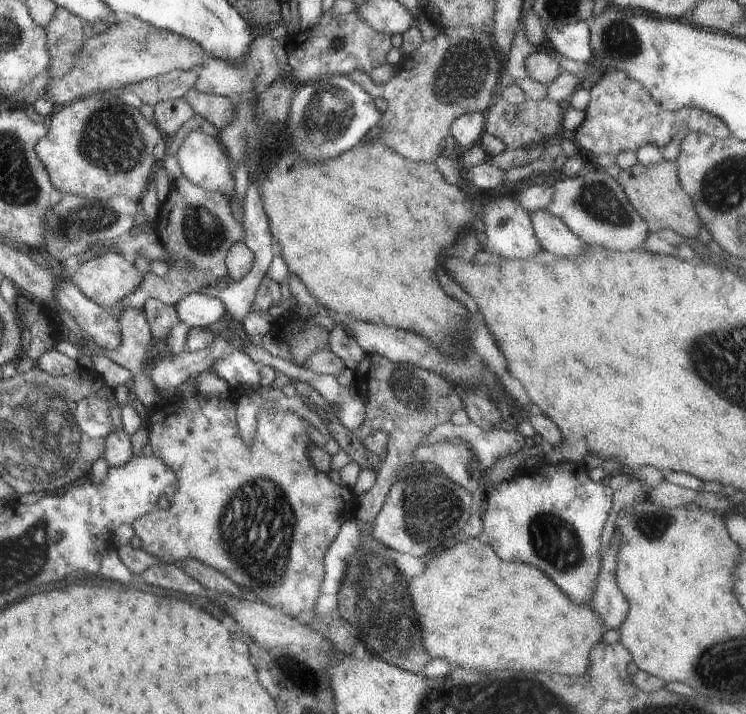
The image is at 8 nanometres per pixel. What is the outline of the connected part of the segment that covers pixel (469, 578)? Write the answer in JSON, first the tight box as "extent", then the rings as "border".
{"extent":[407,538,606,676],"border":[[[467,538],[451,548],[447,548],[445,552],[438,550],[435,557],[428,560],[425,572],[413,580],[408,580],[407,592],[411,594],[411,602],[413,602],[413,612],[417,616],[417,624],[419,624],[420,639],[423,640],[423,650],[432,658],[445,658],[449,660],[451,666],[459,664],[457,667],[473,668],[479,672],[489,672],[489,670],[529,670],[529,672],[557,672],[557,674],[567,674],[567,676],[581,676],[587,668],[589,668],[589,652],[595,644],[601,643],[601,636],[606,632],[601,624],[601,618],[591,610],[588,604],[577,604],[571,602],[541,570],[537,570],[535,566],[527,566],[527,564],[513,564],[513,562],[503,562],[499,560],[493,550],[487,544],[477,542],[477,538]]]}

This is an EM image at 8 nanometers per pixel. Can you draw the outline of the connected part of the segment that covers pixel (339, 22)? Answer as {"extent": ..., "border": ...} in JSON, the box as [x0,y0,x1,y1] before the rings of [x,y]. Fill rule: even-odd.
{"extent":[284,10,391,84],"border":[[[355,10],[331,17],[327,24],[321,24],[321,26],[313,25],[304,31],[298,31],[284,38],[285,62],[293,75],[289,79],[296,84],[310,83],[331,76],[346,76],[353,72],[353,70],[359,70],[359,72],[367,74],[373,68],[377,68],[377,66],[381,66],[384,63],[385,54],[387,54],[391,47],[390,35],[375,32],[373,28],[367,26],[359,18],[359,14]]]}

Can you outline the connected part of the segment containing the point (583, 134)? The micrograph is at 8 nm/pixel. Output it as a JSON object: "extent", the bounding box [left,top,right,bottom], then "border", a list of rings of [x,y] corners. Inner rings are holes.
{"extent":[568,70,730,159],"border":[[[619,70],[601,71],[600,79],[588,92],[585,118],[568,138],[577,148],[587,150],[592,159],[601,154],[613,154],[616,157],[619,152],[625,150],[635,152],[641,144],[651,144],[662,149],[680,129],[686,129],[688,133],[701,132],[717,140],[723,140],[730,135],[720,118],[699,108],[680,108],[674,111],[661,108],[649,98],[647,90],[639,82],[631,80],[629,76],[625,76],[625,72]]]}

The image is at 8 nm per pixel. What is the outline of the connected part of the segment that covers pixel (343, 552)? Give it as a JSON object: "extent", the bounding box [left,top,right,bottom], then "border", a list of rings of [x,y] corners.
{"extent":[319,518,359,596],"border":[[[352,518],[339,527],[335,538],[325,551],[322,562],[323,578],[319,585],[319,596],[335,596],[347,570],[347,560],[359,550],[359,530]]]}

